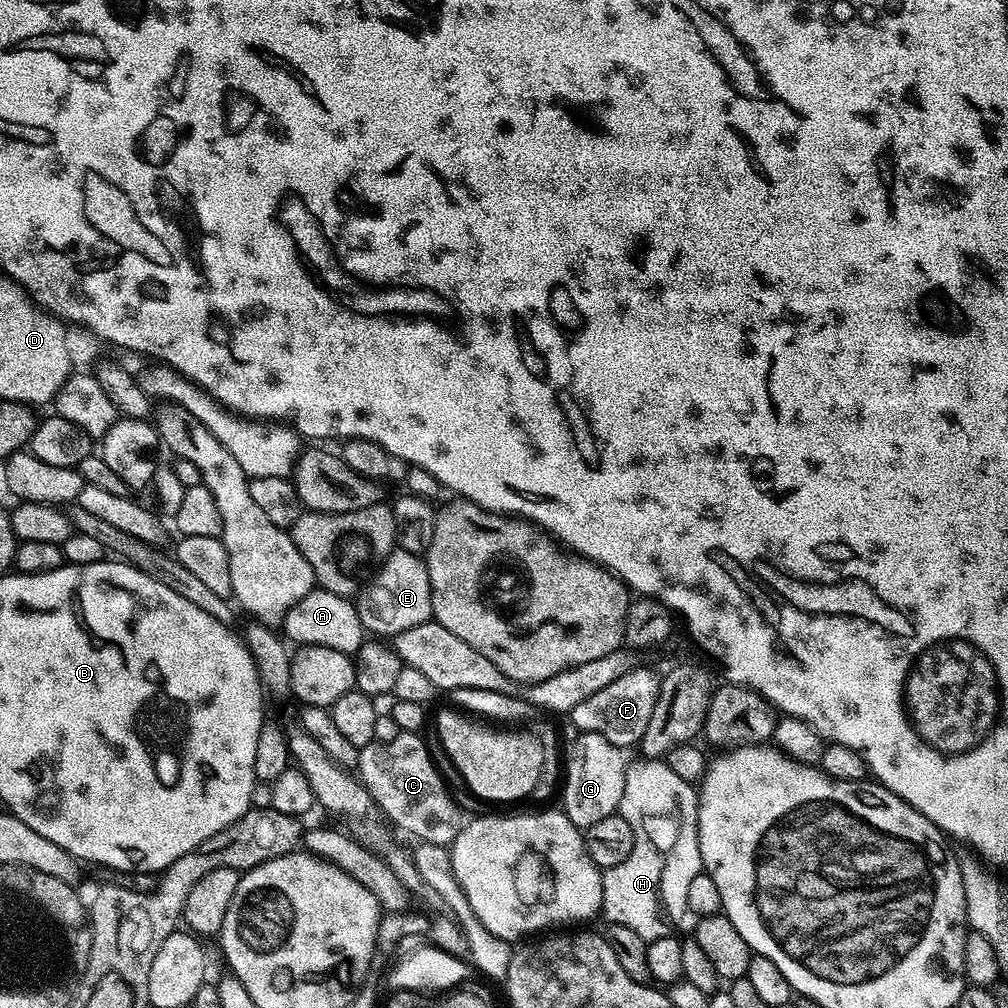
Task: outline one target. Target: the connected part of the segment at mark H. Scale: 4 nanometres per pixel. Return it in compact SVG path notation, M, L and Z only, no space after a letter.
M633 759L626 770L626 786L622 790L622 802L620 803L618 814L622 818L626 818L626 822L630 822L630 830L634 830L634 850L630 850L630 858L626 858L626 862L618 862L618 866L603 869L604 878L604 907L602 916L608 924L617 924L618 926L630 926L630 930L634 930L634 934L638 934L643 940L657 940L663 936L673 935L676 923L683 916L686 916L688 907L686 906L686 893L689 890L691 880L696 877L702 870L700 863L700 847L698 846L698 792L693 785L686 782L686 778L678 778L678 774L674 774L674 770L670 770L667 759Z

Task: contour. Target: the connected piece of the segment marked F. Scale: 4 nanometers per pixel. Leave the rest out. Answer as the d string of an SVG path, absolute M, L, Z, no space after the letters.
M638 666L630 670L630 674L622 674L622 678L617 678L610 682L610 686L598 690L598 694L586 698L586 702L578 702L570 714L570 720L580 732L602 734L602 738L614 742L620 748L631 749L631 744L639 745L643 732L650 723L650 714L659 698L660 683L659 675L655 676L650 669Z

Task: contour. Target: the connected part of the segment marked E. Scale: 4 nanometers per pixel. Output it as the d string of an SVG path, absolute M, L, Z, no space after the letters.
M397 547L361 587L354 603L365 633L373 637L394 638L402 630L410 630L410 626L422 626L433 619L427 563L417 553Z

